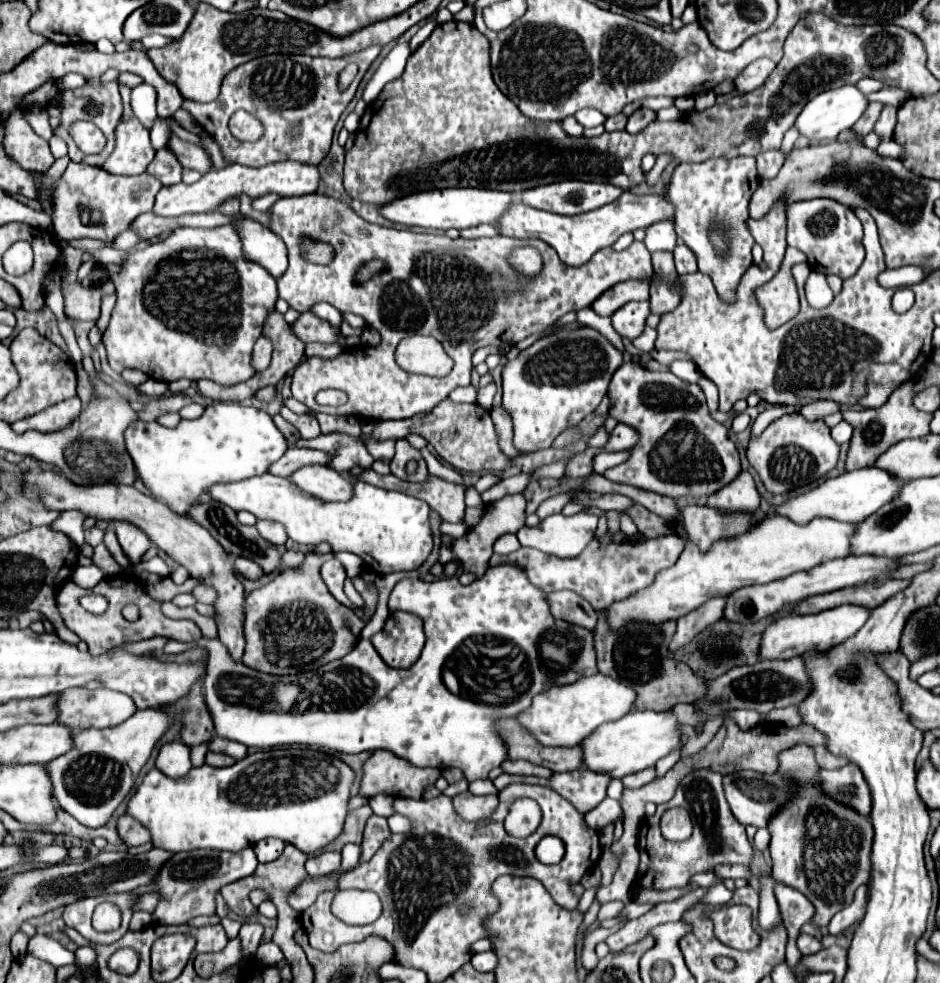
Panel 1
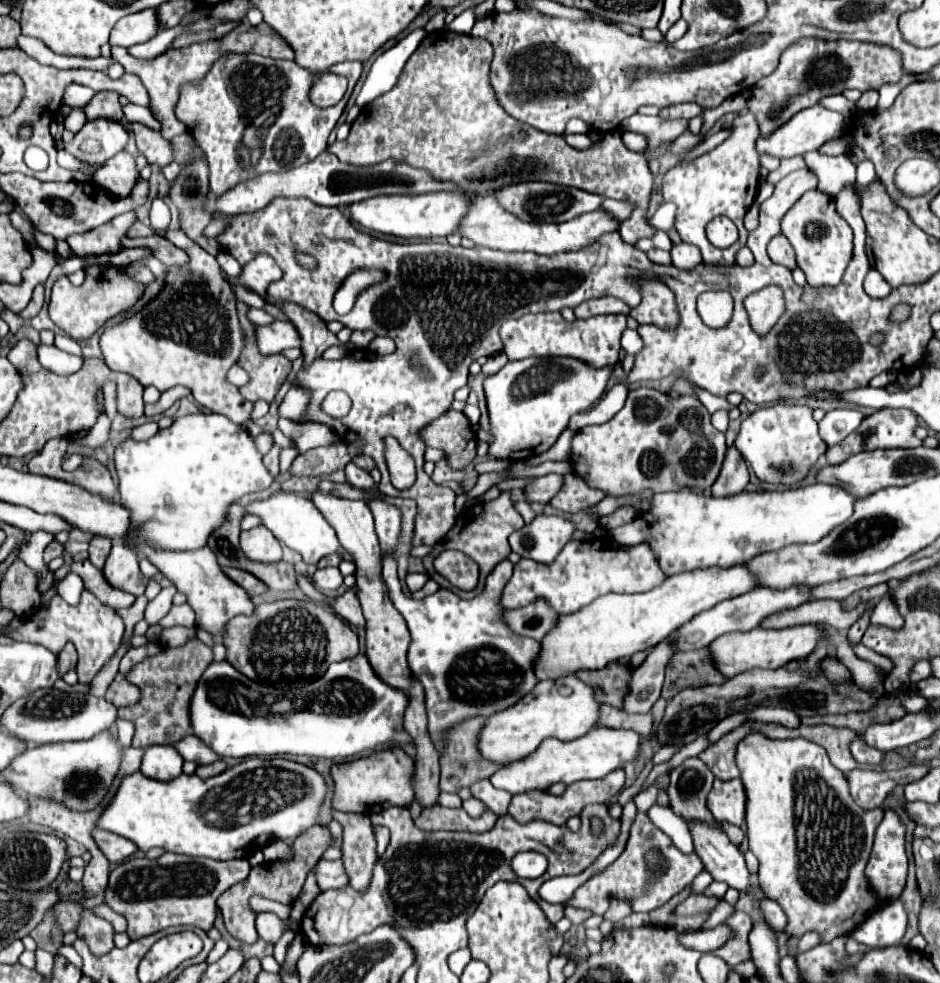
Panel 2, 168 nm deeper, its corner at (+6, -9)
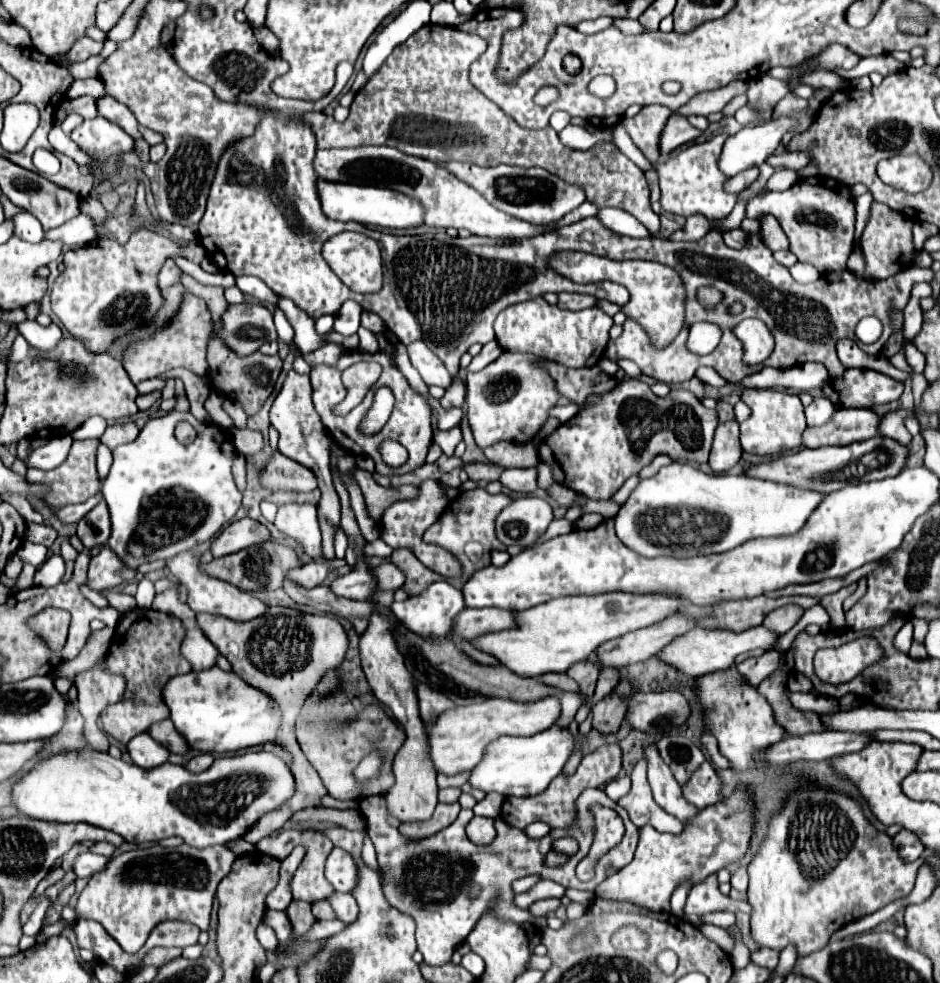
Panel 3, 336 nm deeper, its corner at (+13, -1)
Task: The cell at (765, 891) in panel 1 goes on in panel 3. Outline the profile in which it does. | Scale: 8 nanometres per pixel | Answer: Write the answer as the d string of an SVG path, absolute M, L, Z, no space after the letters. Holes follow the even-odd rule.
M643 742L643 758L649 764L647 778L649 778L649 784L653 788L655 802L661 808L665 808L669 814L677 816L681 822L691 818L691 814L697 814L697 808L691 806L689 802L685 802L679 782L675 782L669 766L659 756L659 750L655 744Z

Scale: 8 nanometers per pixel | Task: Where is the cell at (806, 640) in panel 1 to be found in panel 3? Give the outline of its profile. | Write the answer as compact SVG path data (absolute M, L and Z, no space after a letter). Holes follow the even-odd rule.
M755 626L749 628L741 634L735 634L731 630L689 630L687 634L681 634L679 638L675 638L673 642L669 642L661 652L659 652L659 660L669 664L671 668L689 674L689 676L705 676L711 672L719 672L719 670L727 670L733 666L735 656L743 654L743 652L751 652L755 648L763 648L763 650L771 650L775 648L777 642L777 634L773 634L771 630L763 628L763 626Z

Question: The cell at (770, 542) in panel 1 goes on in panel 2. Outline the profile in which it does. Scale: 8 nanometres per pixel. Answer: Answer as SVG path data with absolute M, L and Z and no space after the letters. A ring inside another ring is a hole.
M738 564L728 570L702 568L668 576L660 586L640 594L606 594L594 604L574 614L564 614L562 622L542 640L542 662L538 662L538 678L560 678L580 668L598 670L618 658L630 658L636 652L654 648L696 614L710 610L722 600L736 598L758 588L756 574L748 566Z

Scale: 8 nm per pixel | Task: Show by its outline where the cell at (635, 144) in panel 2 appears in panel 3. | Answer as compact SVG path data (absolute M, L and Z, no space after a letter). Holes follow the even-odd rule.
M651 104L651 106L643 106L639 114L635 114L633 118L623 120L623 126L627 128L631 140L651 164L659 160L659 146L657 146L659 134L669 116L671 116L671 110L659 104Z

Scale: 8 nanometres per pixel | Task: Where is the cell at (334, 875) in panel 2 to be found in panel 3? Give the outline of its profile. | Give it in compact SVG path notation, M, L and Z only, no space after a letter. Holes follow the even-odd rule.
M333 848L327 856L325 876L337 892L351 894L359 882L359 868L355 864L355 858L343 848Z

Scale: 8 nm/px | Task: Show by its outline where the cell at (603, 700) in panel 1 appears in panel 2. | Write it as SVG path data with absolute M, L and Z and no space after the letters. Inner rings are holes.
M564 676L558 680L542 680L538 682L534 694L522 698L510 710L502 710L502 714L494 714L488 718L482 728L478 748L482 756L492 762L510 762L522 760L538 750L538 746L546 738L558 740L574 740L582 734L590 732L600 720L600 702L596 700L596 692L592 686L584 684L576 676Z

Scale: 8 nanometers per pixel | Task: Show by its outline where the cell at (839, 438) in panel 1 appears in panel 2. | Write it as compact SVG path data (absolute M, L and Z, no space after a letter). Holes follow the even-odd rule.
M836 408L826 412L826 416L820 420L820 436L828 446L840 444L850 432L854 432L860 422L864 420L864 414L854 408Z

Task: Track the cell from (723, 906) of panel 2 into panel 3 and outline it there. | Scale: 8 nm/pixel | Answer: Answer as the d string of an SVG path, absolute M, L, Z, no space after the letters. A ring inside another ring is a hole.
M713 912L713 914L705 914L701 918L703 918L703 924L715 924L719 928L729 928L735 924L735 914L731 914L731 912Z

